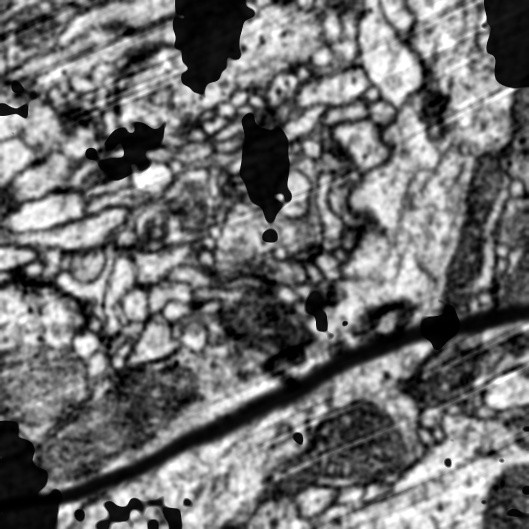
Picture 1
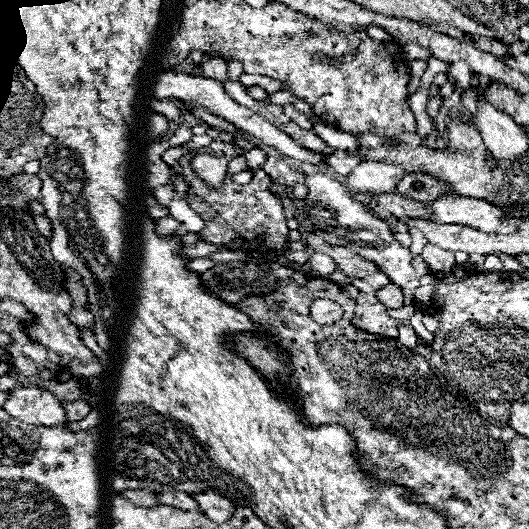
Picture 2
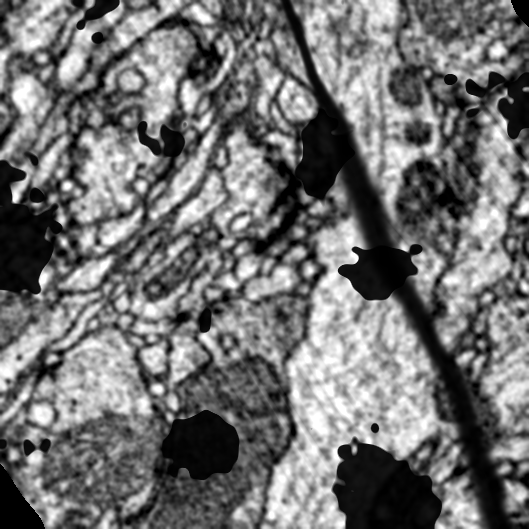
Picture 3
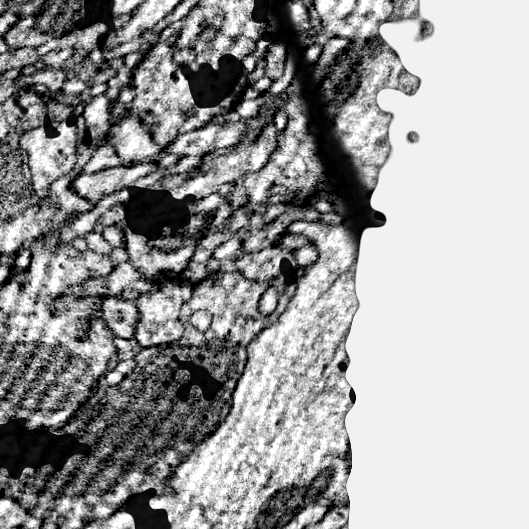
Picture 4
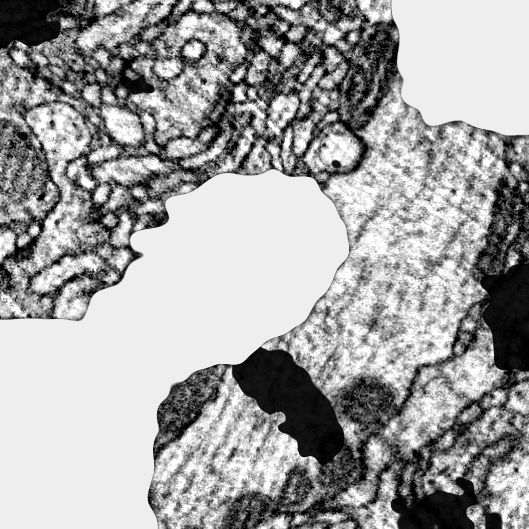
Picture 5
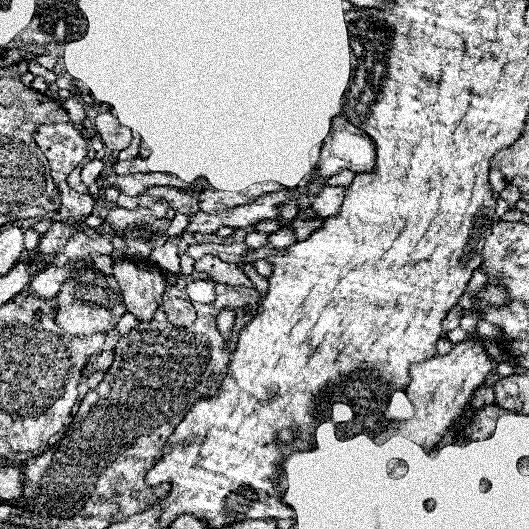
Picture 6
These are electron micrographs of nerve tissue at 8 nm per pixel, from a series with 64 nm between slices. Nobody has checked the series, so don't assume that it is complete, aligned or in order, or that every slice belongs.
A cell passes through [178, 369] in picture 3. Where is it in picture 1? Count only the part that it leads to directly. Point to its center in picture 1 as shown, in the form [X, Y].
[156, 343]

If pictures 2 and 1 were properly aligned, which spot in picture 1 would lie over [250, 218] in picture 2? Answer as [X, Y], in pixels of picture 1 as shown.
[254, 233]

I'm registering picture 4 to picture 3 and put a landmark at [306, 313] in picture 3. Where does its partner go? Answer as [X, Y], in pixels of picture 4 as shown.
[287, 301]

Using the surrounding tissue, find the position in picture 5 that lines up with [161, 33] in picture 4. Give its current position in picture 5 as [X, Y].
[145, 42]

